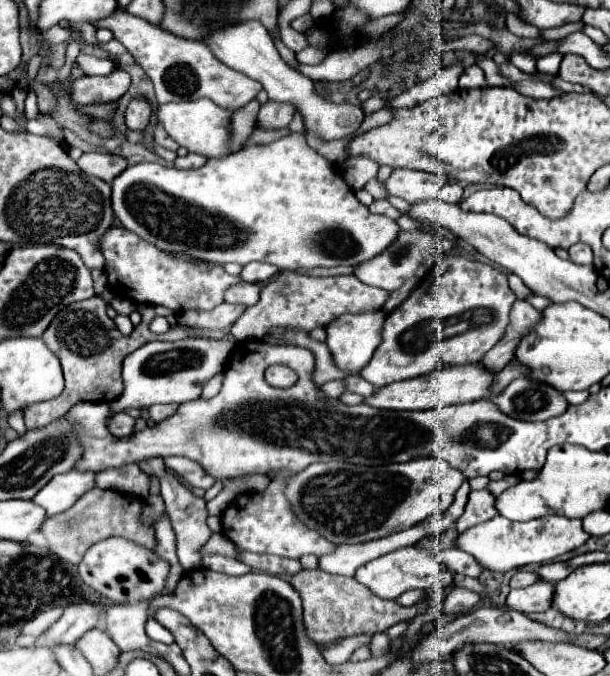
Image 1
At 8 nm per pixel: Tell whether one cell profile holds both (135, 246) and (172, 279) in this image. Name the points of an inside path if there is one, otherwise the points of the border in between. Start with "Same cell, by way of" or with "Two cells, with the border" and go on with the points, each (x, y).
Same cell, by way of (163, 277)

